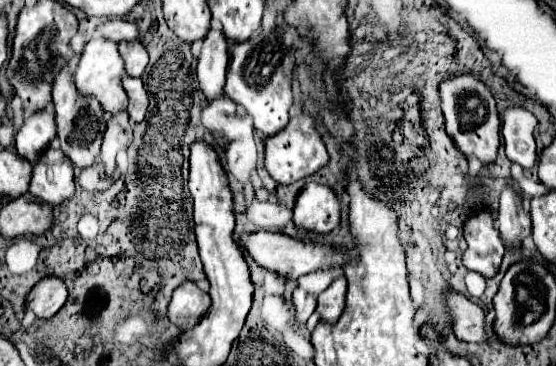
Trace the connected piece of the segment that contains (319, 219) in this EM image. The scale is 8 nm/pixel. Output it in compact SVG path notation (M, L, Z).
M310 182L296 198L294 226L302 232L328 234L340 222L340 204L334 192L322 184Z

